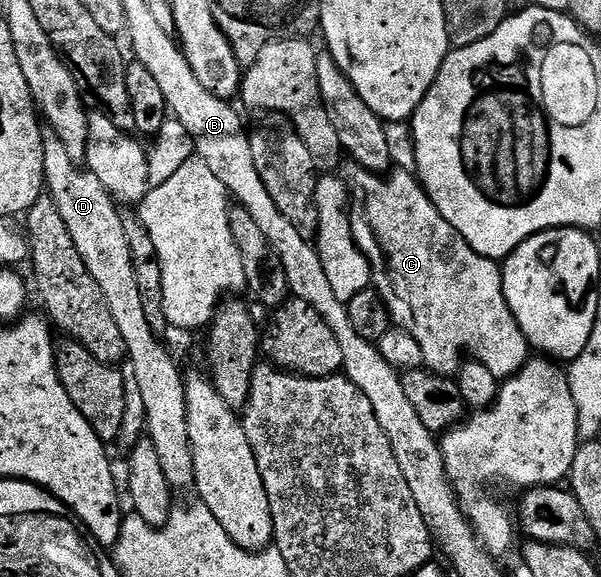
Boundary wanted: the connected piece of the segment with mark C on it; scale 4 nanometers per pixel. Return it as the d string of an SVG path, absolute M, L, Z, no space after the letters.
M347 162L342 165L341 175L351 195L349 211L351 213L353 238L360 250L367 255L367 261L371 264L373 287L385 302L385 306L391 315L392 325L397 328L404 328L406 332L413 334L413 338L417 338L417 346L421 346L426 371L433 372L436 376L444 378L454 377L464 363L465 355L463 356L463 351L467 351L466 355L470 359L480 360L485 366L489 366L489 370L494 376L510 378L516 372L520 372L529 359L529 345L521 326L517 324L517 318L513 316L513 310L509 310L509 306L505 302L502 267L496 261L477 254L477 250L473 250L473 246L469 246L469 242L465 242L465 238L461 238L461 234L457 234L457 230L453 230L453 226L449 226L449 222L445 222L445 218L439 213L437 206L433 206L433 202L427 197L427 191L423 189L422 184L412 173L391 170L386 174L379 175L371 172L368 168L361 167L357 163Z

